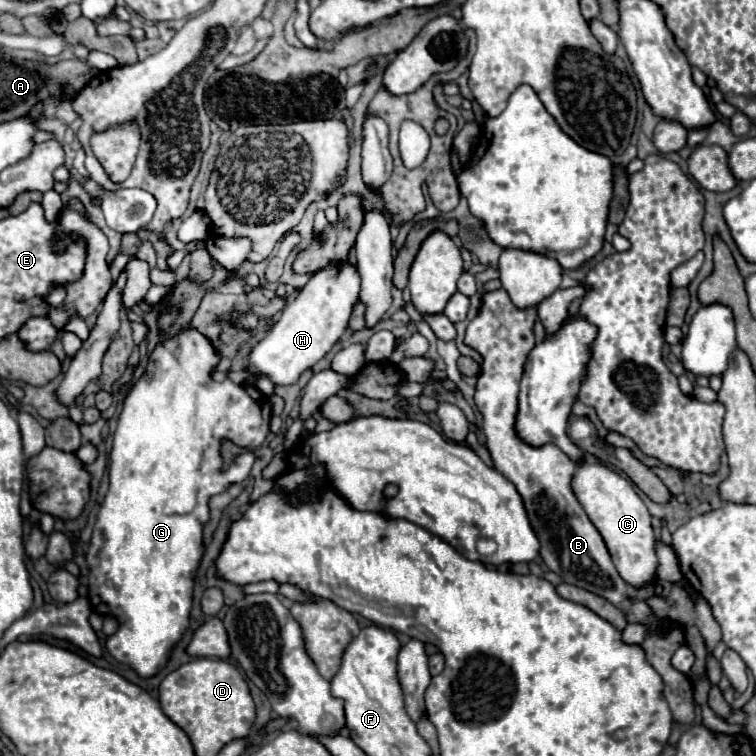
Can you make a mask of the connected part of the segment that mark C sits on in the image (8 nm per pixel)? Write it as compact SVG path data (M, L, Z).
M583 462L577 466L573 478L573 492L577 494L581 506L585 508L599 534L603 536L603 542L613 558L619 576L633 588L645 588L655 582L659 570L655 554L657 538L651 526L651 514L645 508L643 500L637 496L631 482L601 464Z

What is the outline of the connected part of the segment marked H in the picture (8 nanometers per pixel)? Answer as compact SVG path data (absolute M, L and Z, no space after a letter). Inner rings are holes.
M333 262L317 270L301 288L295 302L283 308L279 322L271 328L249 356L249 370L269 376L275 384L293 384L297 378L317 364L343 336L351 320L353 308L359 302L361 278L351 262Z

